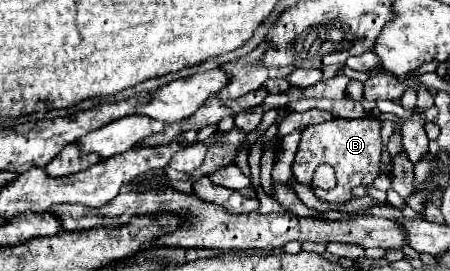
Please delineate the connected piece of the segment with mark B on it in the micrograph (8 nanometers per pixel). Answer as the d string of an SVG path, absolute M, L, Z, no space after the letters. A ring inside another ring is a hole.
M333 118L323 124L307 126L301 134L301 142L293 162L293 176L297 182L311 186L315 166L331 164L337 174L337 186L331 190L313 188L313 192L331 204L347 204L353 200L353 188L367 186L379 176L379 162L381 162L381 122L375 118L361 118L361 120L347 120L347 118Z

